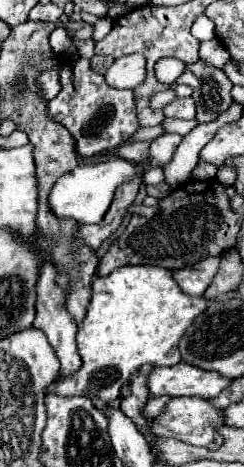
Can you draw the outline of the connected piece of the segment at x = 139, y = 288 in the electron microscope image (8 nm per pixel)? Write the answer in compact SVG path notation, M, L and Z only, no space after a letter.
M125 265L107 277L97 277L93 281L91 305L77 331L77 349L83 365L73 377L75 387L69 387L69 379L57 377L47 391L61 395L85 395L93 391L107 403L117 399L121 387L141 365L151 363L159 367L181 361L179 341L203 309L207 309L207 299L183 293L173 279L173 271L163 267Z

